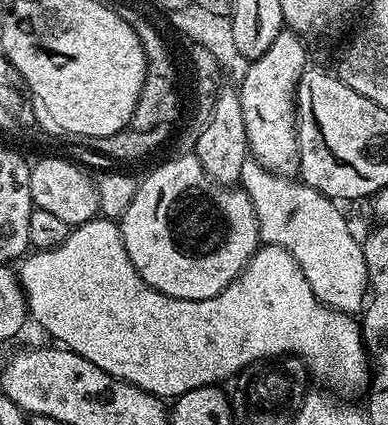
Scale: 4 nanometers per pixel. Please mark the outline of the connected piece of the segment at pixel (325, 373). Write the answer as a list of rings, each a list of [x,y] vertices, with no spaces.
[[[101,216],[73,227],[70,235],[60,245],[38,248],[27,253],[21,259],[20,265],[22,265],[22,270],[17,271],[17,276],[19,282],[22,283],[22,291],[26,294],[26,309],[32,322],[35,322],[44,333],[51,334],[55,338],[51,338],[55,343],[84,356],[84,360],[92,360],[92,364],[96,364],[96,368],[104,368],[104,372],[108,372],[125,382],[131,382],[134,386],[139,386],[141,390],[146,390],[149,394],[154,394],[163,400],[176,399],[184,392],[192,392],[192,388],[225,383],[225,378],[230,378],[233,374],[238,373],[241,375],[247,368],[253,367],[263,360],[277,359],[274,358],[277,354],[299,354],[306,361],[307,368],[320,381],[327,382],[331,386],[331,388],[329,387],[331,391],[343,390],[346,394],[358,394],[362,390],[363,393],[370,381],[372,367],[368,361],[366,345],[362,343],[361,325],[351,315],[333,310],[330,306],[323,304],[312,292],[308,280],[304,280],[304,272],[300,272],[300,264],[296,264],[294,257],[279,246],[259,245],[258,251],[250,257],[248,264],[236,276],[236,280],[232,280],[232,284],[228,284],[228,288],[224,288],[224,292],[220,292],[208,300],[170,298],[166,294],[161,294],[156,288],[149,286],[136,272],[132,260],[128,260],[128,252],[124,248],[119,223]]]

